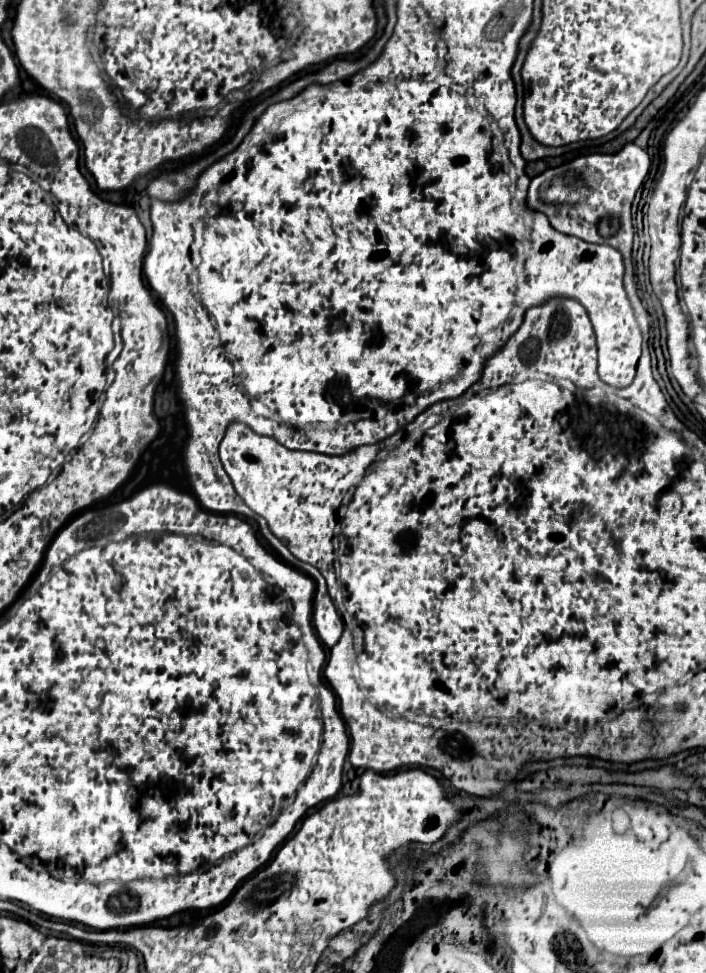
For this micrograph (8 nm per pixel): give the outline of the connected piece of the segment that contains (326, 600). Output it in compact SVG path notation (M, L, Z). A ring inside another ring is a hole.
M264 528L262 534L272 544L272 548L282 556L284 562L288 562L290 566L306 572L316 582L316 592L314 592L314 628L316 628L318 638L322 640L322 644L328 646L328 648L332 648L340 640L344 626L342 626L342 620L340 620L340 616L338 616L338 612L336 612L336 608L334 608L334 604L332 604L332 600L330 600L330 596L326 592L326 582L324 582L322 574L314 566L310 566L306 562L298 562L284 548L284 544L276 536L272 536L270 530Z

